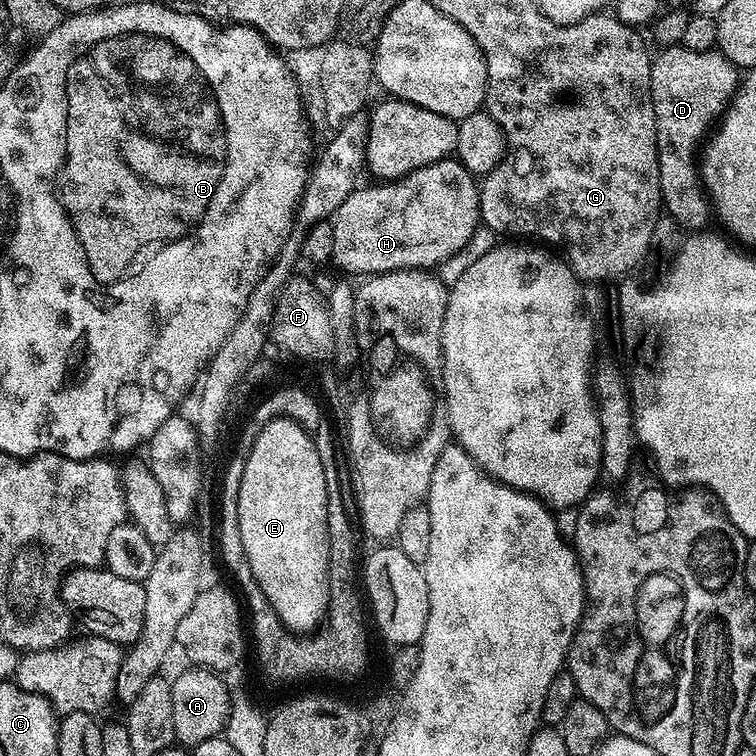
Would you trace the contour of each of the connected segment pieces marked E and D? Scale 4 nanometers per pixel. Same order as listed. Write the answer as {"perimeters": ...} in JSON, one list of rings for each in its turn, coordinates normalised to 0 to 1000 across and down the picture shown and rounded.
{"perimeters":[[[[370,549],[354,561],[347,563],[345,573],[336,583],[325,606],[324,620],[320,622],[320,632],[315,643],[315,701],[320,701],[320,722],[325,722],[325,738],[331,743],[331,751],[336,754],[336,762],[341,775],[352,786],[354,799],[362,802],[369,811],[370,820],[381,832],[388,835],[407,836],[421,820],[430,819],[434,807],[434,745],[437,743],[437,712],[433,706],[433,648],[431,628],[427,627],[425,594],[413,583],[414,573],[407,570],[394,557],[380,549]]],[[[878,61],[874,65],[874,69],[869,67],[862,77],[860,119],[862,120],[862,139],[868,157],[868,197],[870,198],[876,275],[882,284],[885,280],[902,300],[915,302],[910,304],[931,304],[935,303],[931,300],[937,296],[939,259],[934,253],[933,239],[929,237],[923,202],[938,179],[935,175],[940,172],[942,163],[954,152],[952,159],[964,139],[970,136],[970,128],[976,120],[981,101],[974,86],[963,81],[951,66],[919,69],[903,61]]]]}

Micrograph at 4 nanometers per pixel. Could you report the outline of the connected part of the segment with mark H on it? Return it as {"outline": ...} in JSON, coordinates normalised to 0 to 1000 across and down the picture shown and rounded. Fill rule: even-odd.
{"outline":[[[602,209],[558,220],[530,238],[497,241],[493,245],[493,249],[472,247],[437,290],[442,304],[439,344],[460,360],[478,360],[478,366],[485,368],[499,360],[520,360],[533,354],[575,356],[606,336],[606,331],[611,331],[630,303],[636,300],[636,245],[631,234]]]}

